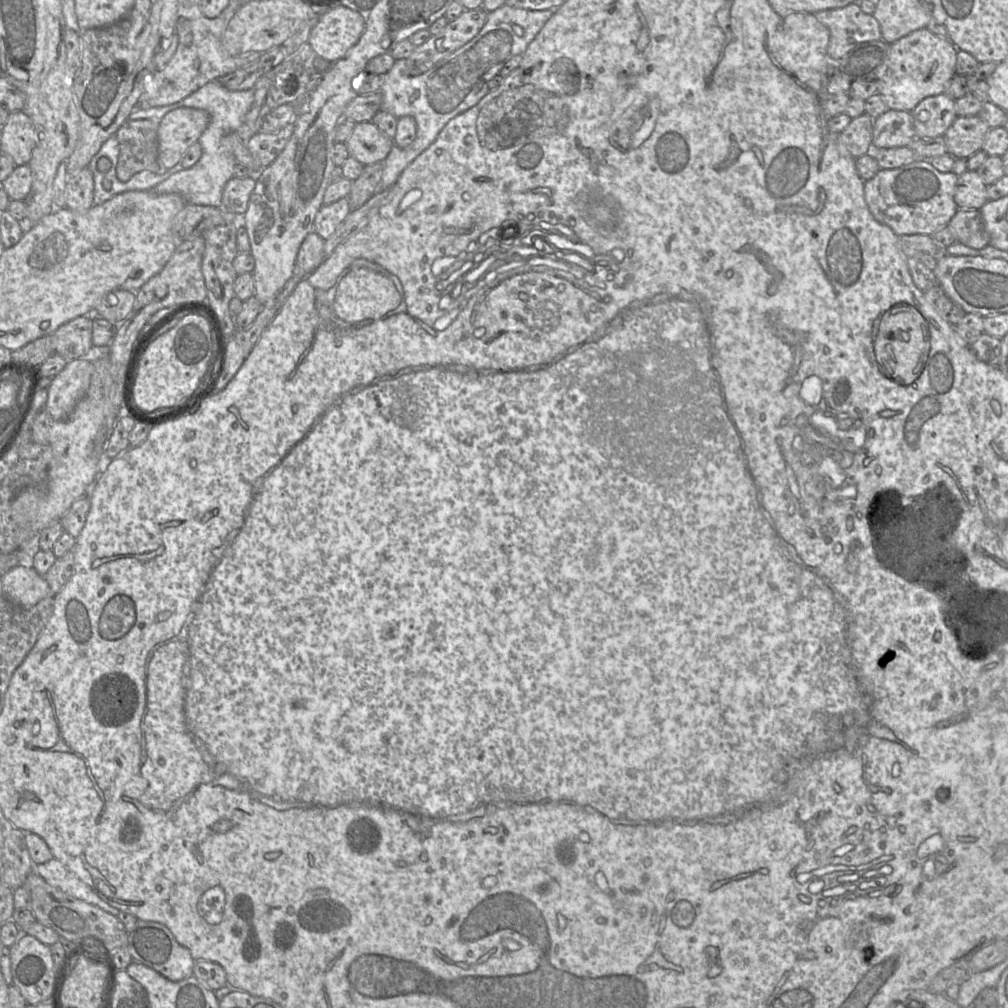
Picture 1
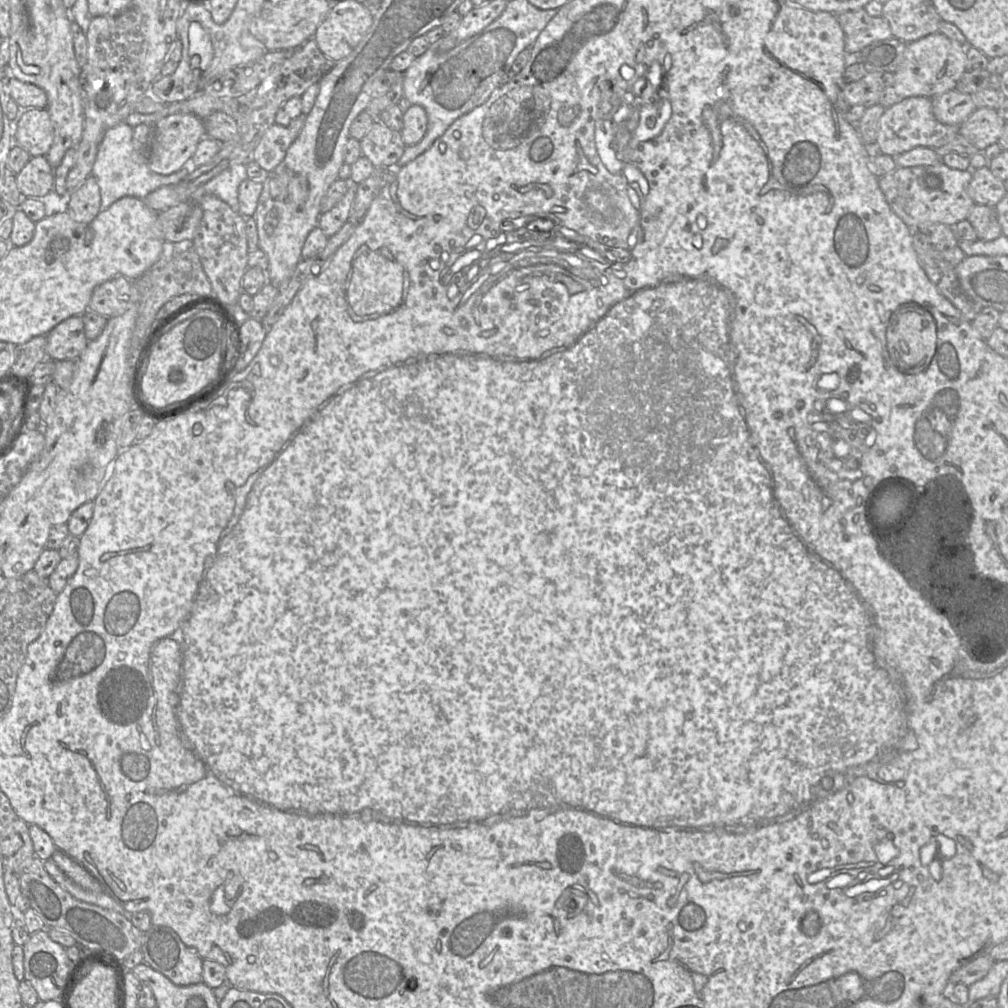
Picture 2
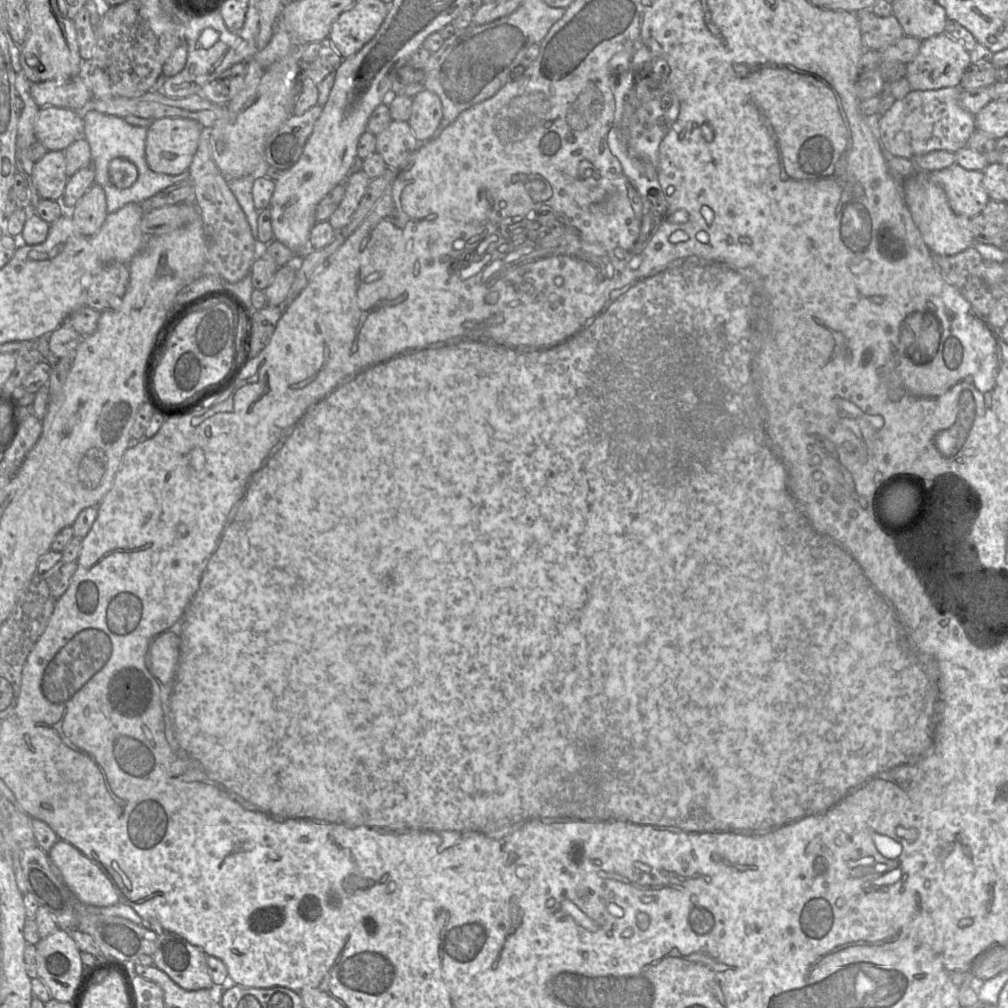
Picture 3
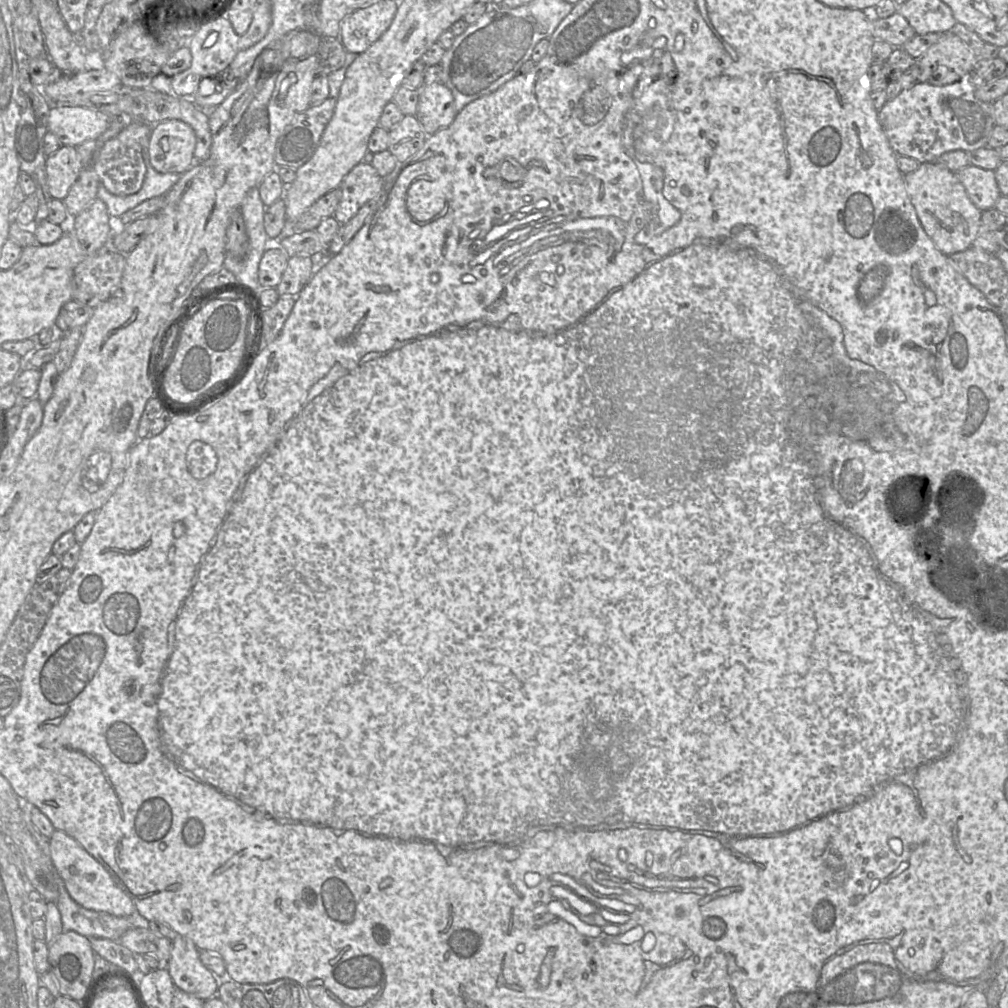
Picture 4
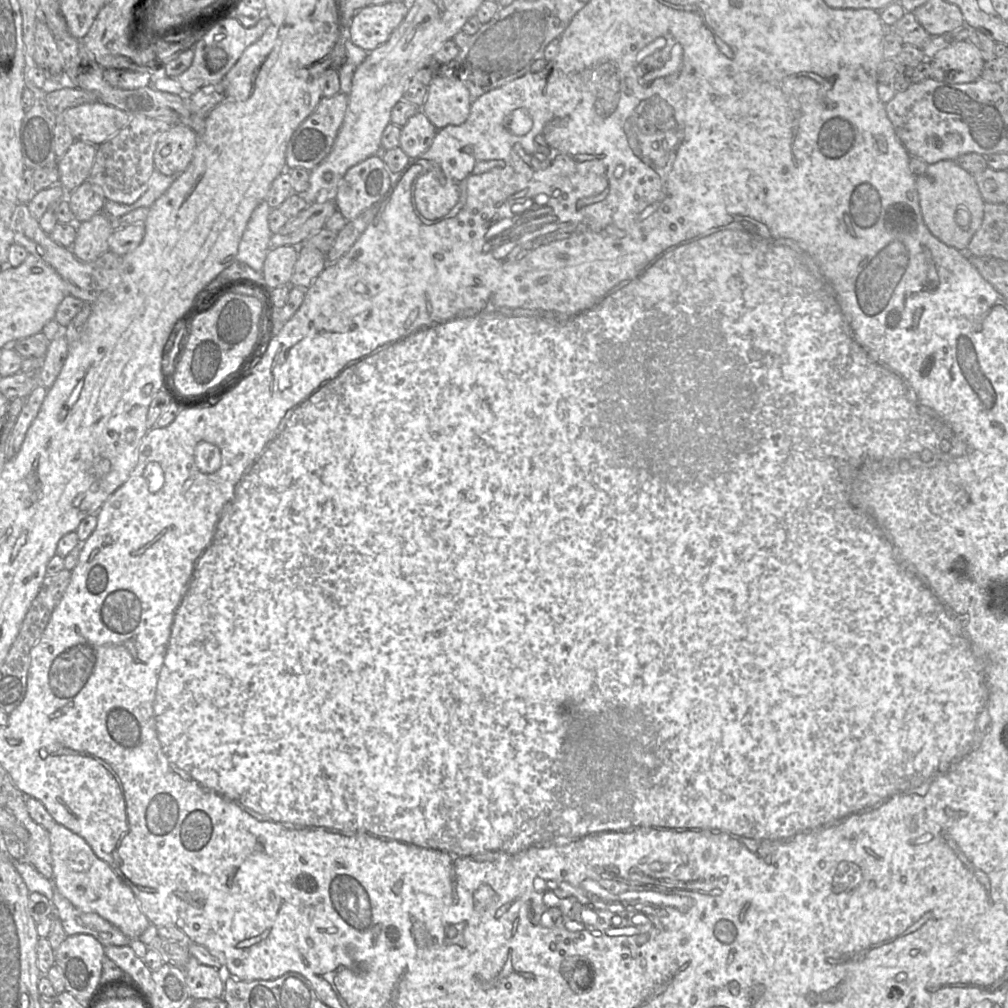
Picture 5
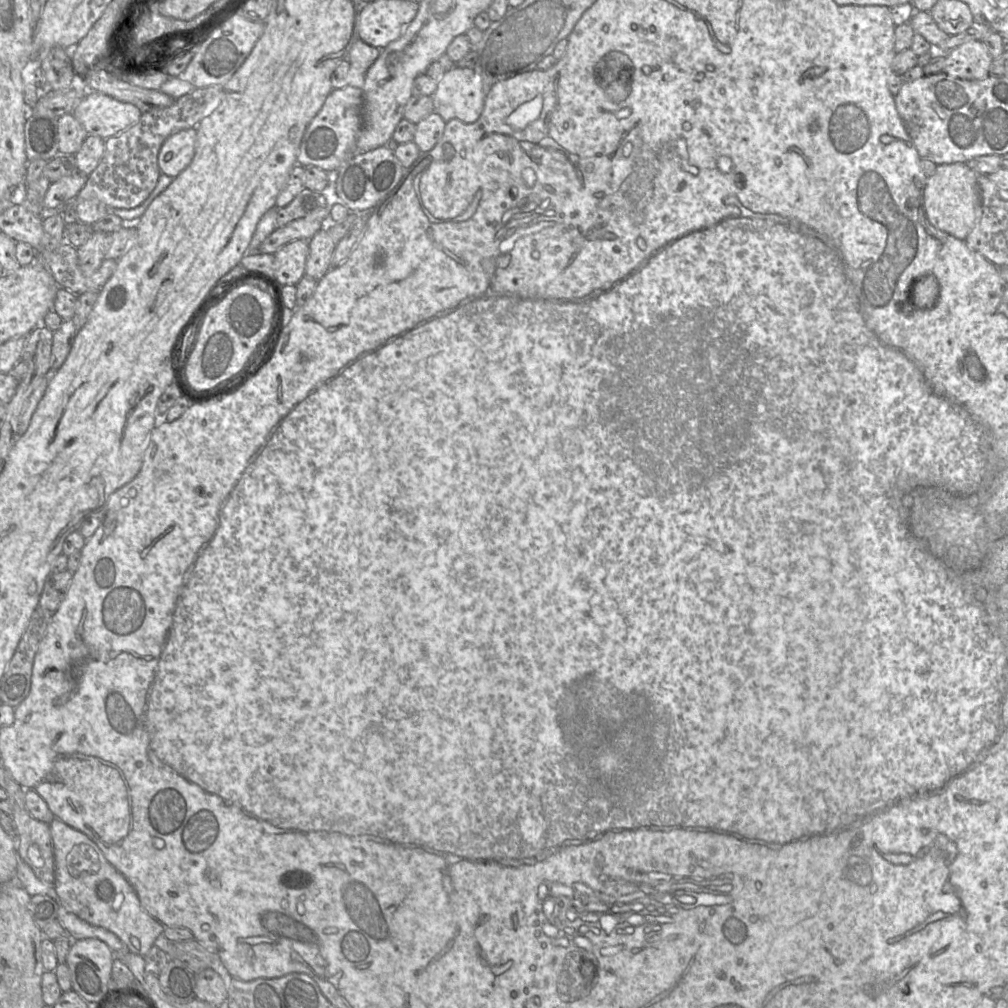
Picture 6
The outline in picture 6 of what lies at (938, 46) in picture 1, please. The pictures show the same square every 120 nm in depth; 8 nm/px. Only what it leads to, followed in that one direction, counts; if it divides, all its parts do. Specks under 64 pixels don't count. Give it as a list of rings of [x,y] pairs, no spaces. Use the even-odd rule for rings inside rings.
[[[971,41],[946,54],[942,72],[963,80],[979,80],[990,76],[993,58],[982,41]]]

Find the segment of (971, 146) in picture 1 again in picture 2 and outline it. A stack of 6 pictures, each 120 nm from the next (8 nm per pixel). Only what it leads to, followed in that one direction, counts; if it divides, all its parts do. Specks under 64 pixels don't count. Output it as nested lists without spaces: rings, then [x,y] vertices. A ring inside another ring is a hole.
[[[976,108],[959,125],[959,134],[981,152],[991,144],[997,143],[1005,123],[1006,121],[998,114],[997,109]]]

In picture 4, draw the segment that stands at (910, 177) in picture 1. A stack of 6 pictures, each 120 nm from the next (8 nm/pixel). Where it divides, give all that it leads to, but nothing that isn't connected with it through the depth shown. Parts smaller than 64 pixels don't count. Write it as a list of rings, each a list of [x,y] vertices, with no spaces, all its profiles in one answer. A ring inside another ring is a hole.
[[[970,164],[958,170],[955,174],[977,208],[985,211],[995,207],[1001,192],[993,170]]]

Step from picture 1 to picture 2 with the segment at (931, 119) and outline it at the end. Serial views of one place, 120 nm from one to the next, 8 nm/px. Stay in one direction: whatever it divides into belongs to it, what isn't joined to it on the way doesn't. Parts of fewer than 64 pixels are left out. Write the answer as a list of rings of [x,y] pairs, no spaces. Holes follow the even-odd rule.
[[[951,90],[932,98],[933,114],[944,124],[960,125],[976,110],[972,95]]]

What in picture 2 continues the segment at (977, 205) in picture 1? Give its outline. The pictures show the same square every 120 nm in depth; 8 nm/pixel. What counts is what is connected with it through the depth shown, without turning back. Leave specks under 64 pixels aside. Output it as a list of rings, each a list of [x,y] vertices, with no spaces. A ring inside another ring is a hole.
[[[985,166],[973,170],[973,176],[968,186],[968,194],[975,204],[995,207],[1007,194],[1004,181],[993,175]]]

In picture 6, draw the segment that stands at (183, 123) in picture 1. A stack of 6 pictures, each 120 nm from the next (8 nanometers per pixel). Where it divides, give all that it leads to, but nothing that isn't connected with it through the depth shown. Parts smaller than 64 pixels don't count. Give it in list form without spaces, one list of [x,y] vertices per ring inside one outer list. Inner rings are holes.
[[[196,128],[181,130],[168,137],[158,153],[161,173],[175,178],[184,171],[194,158],[196,139]]]

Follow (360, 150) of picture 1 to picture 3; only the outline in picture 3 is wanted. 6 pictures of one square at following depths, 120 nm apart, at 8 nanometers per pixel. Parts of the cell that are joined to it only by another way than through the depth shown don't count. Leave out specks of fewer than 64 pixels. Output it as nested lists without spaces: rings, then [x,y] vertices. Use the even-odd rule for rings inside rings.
[[[392,120],[376,135],[376,153],[383,158],[388,169],[402,168],[418,148],[419,141],[407,121]]]

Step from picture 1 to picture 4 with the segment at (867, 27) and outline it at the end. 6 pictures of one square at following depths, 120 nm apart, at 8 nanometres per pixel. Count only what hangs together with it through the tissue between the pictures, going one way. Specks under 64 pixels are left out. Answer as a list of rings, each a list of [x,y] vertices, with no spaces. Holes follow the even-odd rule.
[[[898,11],[885,18],[872,20],[872,34],[875,40],[883,40],[896,47],[916,35],[908,20]]]

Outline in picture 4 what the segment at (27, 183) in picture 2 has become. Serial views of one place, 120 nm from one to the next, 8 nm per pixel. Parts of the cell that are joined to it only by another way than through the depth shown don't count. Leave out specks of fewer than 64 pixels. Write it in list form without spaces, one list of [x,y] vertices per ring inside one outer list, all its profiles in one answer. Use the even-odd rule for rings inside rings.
[[[61,146],[46,159],[46,182],[52,199],[63,200],[84,169],[76,147]]]

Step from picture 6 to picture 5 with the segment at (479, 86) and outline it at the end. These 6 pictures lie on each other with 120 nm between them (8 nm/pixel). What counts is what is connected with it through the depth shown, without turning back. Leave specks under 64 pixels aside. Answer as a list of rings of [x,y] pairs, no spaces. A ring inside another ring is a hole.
[[[436,76],[428,86],[422,112],[440,130],[448,125],[463,124],[471,105],[469,90],[458,77]]]

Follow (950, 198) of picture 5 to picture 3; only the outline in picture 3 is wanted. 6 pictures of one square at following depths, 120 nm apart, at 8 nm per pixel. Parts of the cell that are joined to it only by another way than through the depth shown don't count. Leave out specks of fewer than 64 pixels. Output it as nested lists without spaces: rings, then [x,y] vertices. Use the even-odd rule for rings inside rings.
[[[916,171],[904,178],[901,181],[903,196],[912,218],[931,252],[938,255],[955,255],[975,243],[971,218],[956,214],[951,209],[944,189],[931,181],[929,172],[931,171]]]

